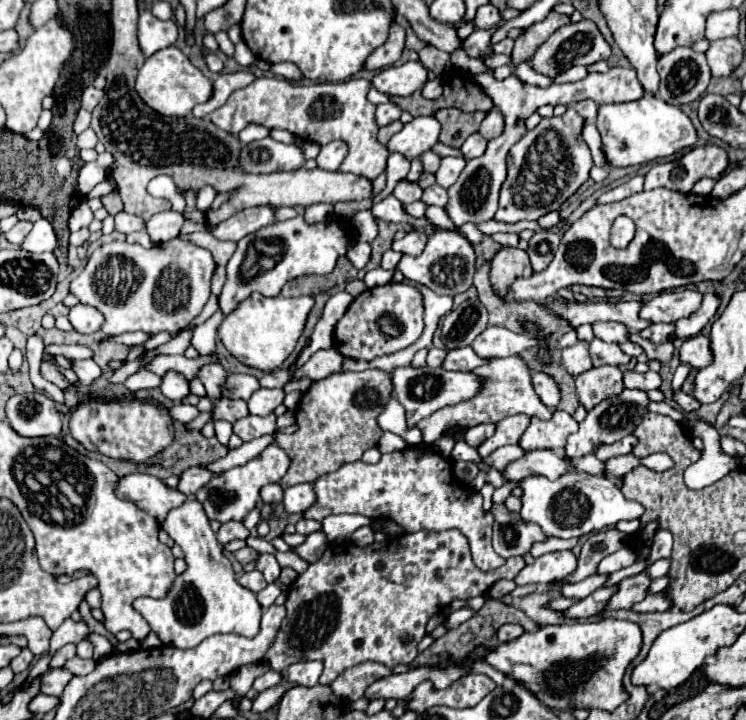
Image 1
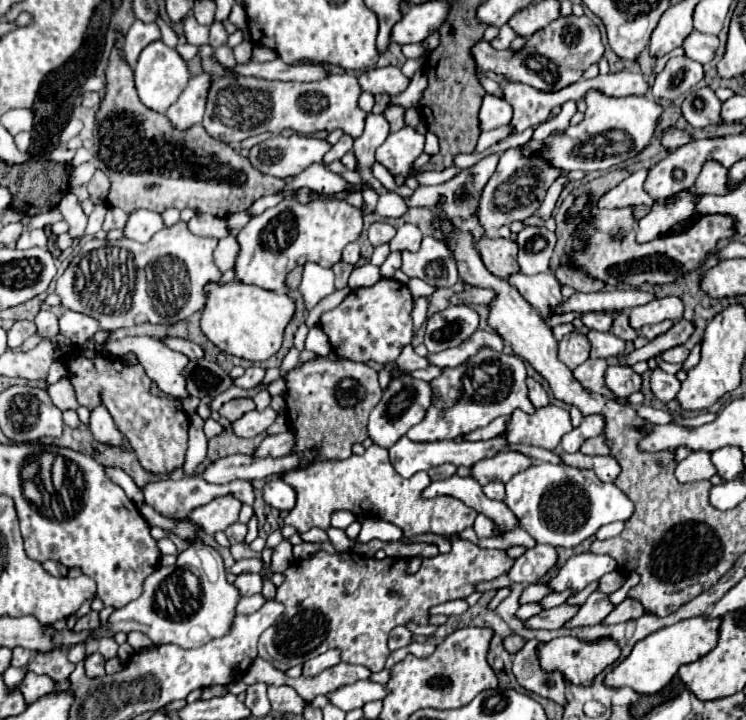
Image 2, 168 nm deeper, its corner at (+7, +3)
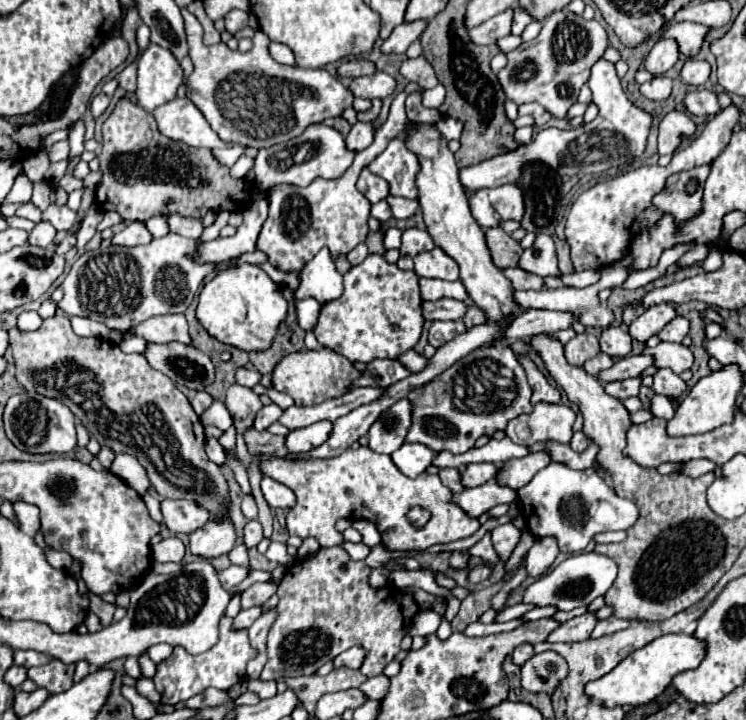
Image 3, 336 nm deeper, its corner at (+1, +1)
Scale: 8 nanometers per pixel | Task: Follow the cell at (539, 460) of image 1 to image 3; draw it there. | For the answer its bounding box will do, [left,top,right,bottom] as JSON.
[461,462,499,488]

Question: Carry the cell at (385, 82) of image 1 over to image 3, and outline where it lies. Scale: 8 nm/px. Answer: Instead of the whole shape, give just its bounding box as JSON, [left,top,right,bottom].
[349,72,395,98]

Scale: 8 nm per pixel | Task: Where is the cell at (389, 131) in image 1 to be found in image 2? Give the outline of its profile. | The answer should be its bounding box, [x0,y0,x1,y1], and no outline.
[383,106,405,132]

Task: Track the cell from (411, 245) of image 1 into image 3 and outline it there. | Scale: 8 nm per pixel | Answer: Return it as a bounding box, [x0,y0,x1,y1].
[401,228,435,256]

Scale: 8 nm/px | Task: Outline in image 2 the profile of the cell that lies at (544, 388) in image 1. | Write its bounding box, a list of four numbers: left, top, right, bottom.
[527,378,549,408]

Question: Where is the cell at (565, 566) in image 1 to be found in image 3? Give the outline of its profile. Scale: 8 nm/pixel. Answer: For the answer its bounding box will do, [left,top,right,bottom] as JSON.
[525,538,559,578]

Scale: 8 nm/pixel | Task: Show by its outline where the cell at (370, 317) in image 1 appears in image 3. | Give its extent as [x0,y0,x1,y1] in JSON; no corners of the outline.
[313,254,425,362]

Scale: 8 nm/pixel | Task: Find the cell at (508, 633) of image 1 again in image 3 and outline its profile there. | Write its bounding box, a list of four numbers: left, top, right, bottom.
[513,644,533,666]

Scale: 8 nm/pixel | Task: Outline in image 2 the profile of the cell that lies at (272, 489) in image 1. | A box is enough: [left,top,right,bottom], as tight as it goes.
[143,476,253,520]

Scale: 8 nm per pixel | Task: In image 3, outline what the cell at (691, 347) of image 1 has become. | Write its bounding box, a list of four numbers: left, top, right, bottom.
[643,342,693,374]

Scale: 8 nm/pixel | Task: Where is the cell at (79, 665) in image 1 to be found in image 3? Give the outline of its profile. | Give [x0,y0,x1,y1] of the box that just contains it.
[27,660,75,694]

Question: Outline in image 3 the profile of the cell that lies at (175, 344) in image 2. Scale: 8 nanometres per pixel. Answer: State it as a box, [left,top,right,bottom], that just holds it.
[133,314,191,346]

